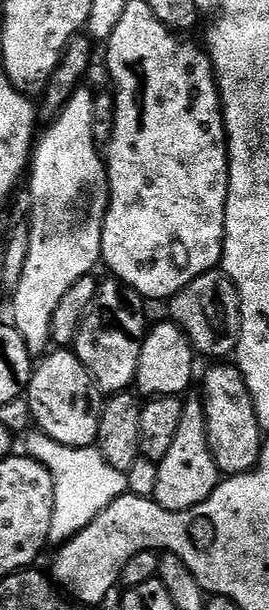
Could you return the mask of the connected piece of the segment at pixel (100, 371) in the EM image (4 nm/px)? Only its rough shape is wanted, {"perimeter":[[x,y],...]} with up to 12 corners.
{"perimeter":[[102,280],[71,349],[102,394],[136,382],[143,299]]}

